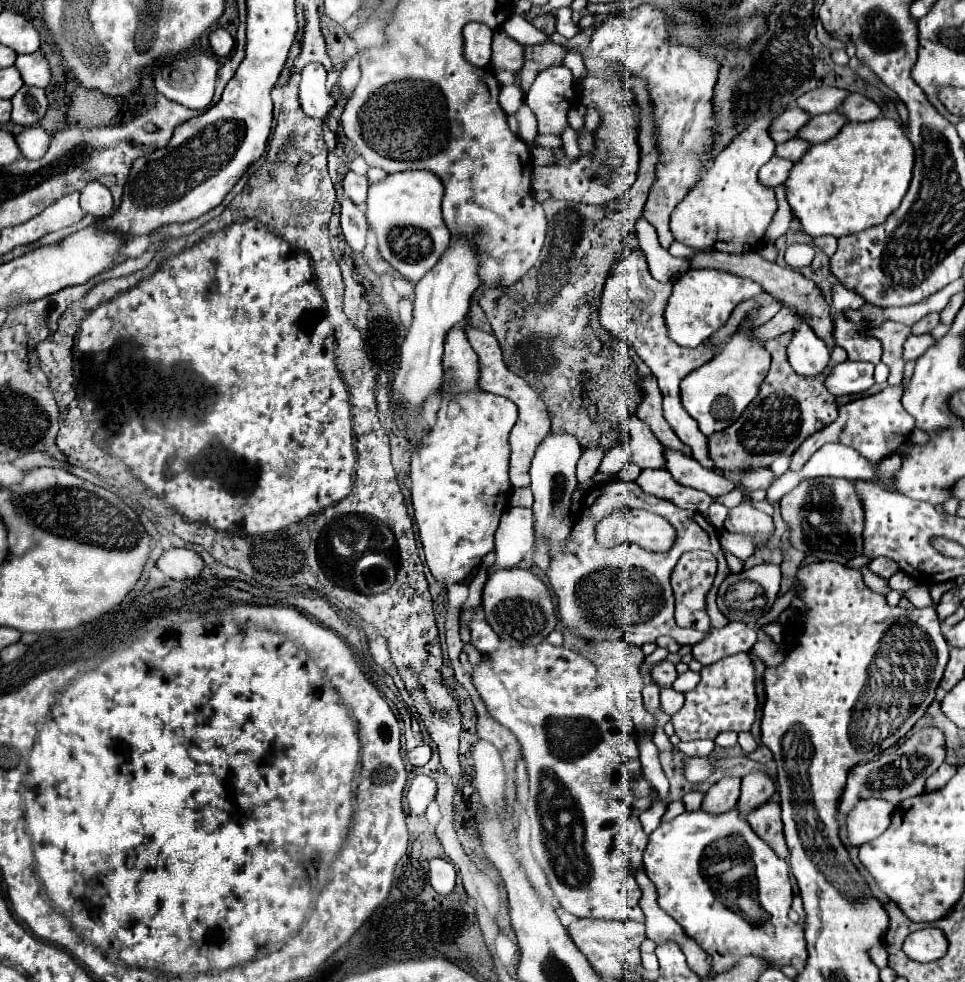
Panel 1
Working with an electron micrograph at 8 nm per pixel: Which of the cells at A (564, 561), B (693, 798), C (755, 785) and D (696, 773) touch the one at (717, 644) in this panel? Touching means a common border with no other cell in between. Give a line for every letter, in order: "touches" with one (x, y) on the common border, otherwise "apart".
A: touches (719, 627)
B: apart
C: apart
D: apart

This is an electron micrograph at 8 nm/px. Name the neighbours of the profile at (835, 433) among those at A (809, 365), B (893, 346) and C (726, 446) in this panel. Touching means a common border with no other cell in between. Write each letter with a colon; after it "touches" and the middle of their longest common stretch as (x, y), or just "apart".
A: apart
B: touches (893, 385)
C: touches (816, 431)

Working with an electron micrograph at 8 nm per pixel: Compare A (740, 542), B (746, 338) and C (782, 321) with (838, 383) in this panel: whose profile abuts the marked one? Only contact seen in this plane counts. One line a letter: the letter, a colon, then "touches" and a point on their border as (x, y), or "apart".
A: apart
B: apart
C: apart

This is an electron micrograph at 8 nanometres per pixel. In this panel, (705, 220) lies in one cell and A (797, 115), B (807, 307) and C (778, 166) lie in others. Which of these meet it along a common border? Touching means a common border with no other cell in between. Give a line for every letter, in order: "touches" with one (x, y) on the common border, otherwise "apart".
A: touches (771, 124)
B: touches (729, 252)
C: touches (758, 174)

